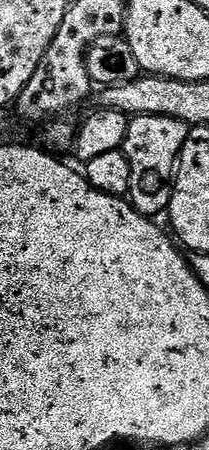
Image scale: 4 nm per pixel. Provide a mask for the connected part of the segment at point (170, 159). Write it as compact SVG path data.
M132 117L128 123L126 139L122 151L130 163L130 187L127 200L139 211L143 217L155 218L156 213L163 214L172 198L172 183L176 176L176 167L182 147L188 138L190 126L185 121L170 119L169 117Z

